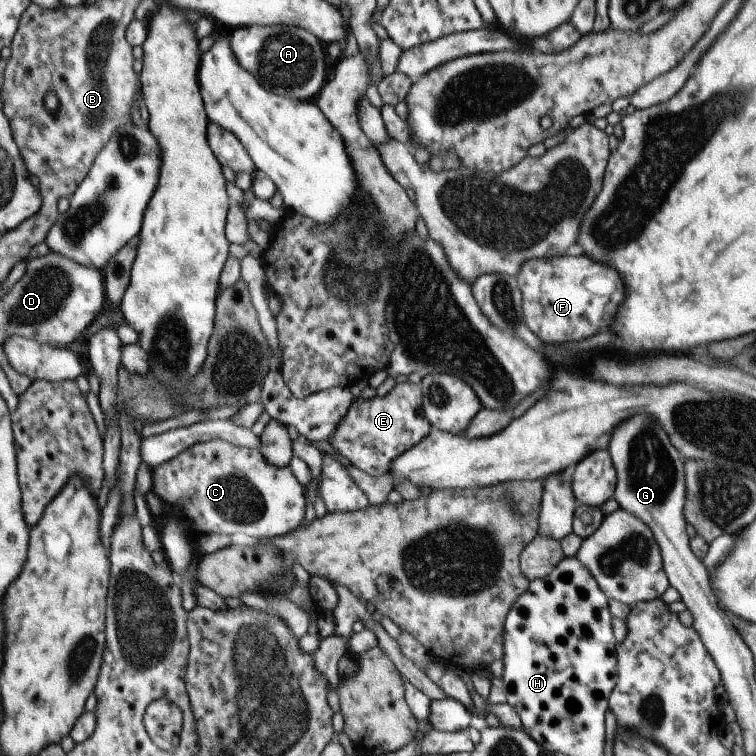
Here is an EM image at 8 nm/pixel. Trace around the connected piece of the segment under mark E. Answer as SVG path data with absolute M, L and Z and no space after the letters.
M407 381L396 383L385 396L354 399L349 411L340 420L338 430L330 435L328 441L336 453L342 454L362 472L370 476L382 476L389 472L394 457L418 444L431 427L423 411L421 385Z

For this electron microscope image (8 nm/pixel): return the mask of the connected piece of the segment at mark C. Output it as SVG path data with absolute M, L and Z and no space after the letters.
M222 439L193 444L178 456L153 469L153 491L163 500L166 508L173 508L178 514L182 510L184 516L190 514L188 518L182 519L190 522L190 528L196 535L231 536L242 532L250 538L258 538L259 541L283 535L304 522L307 503L304 489L294 477L289 465L275 467L268 464L259 449L246 448Z

